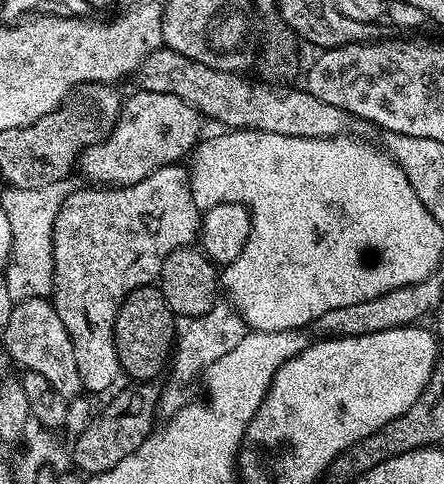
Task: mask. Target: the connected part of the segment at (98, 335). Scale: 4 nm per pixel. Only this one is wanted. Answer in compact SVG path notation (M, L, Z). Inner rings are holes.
M181 163L158 168L135 184L86 186L83 192L74 191L61 206L54 230L52 303L74 343L76 370L80 370L80 382L87 393L109 393L120 377L114 323L124 298L132 290L153 285L164 266L164 258L172 250L193 245L199 232L200 209L190 200L190 173Z

